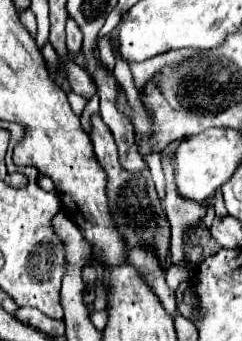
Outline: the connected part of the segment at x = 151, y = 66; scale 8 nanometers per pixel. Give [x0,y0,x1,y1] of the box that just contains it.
[130,50,194,92]

